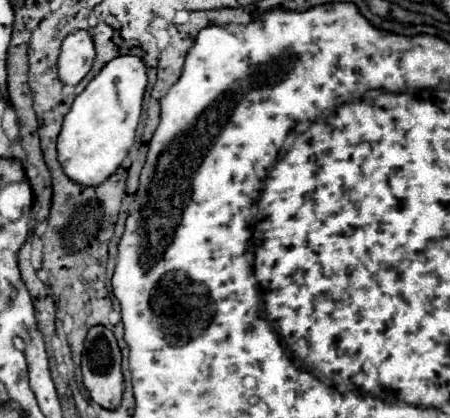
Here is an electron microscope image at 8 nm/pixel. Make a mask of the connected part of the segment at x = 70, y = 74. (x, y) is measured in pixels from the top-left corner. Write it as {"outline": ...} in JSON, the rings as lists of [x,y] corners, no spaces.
{"outline":[[[77,30],[63,40],[59,54],[59,78],[67,86],[75,86],[91,68],[95,58],[93,38],[87,30]]]}

